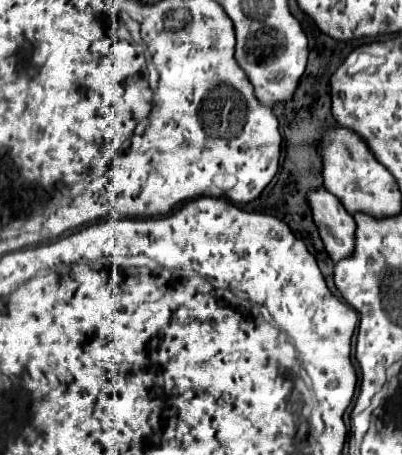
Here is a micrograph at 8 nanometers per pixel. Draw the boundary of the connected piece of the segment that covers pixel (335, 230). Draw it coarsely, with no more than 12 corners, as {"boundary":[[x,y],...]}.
{"boundary":[[323,187],[309,203],[325,251],[353,253],[355,219]]}

